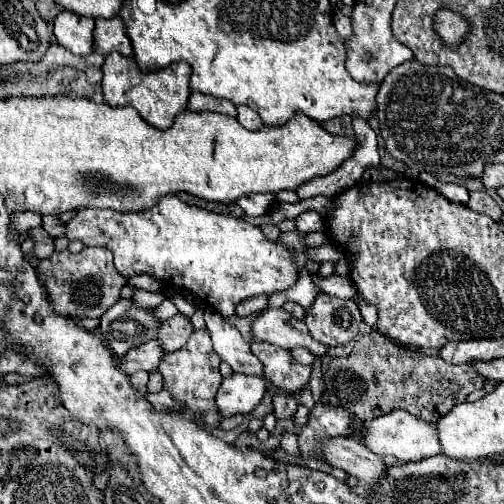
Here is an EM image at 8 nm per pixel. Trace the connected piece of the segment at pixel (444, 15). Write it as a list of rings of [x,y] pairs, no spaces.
[[[442,9],[440,13],[436,13],[436,31],[446,45],[458,45],[464,35],[468,35],[468,23],[462,15]]]

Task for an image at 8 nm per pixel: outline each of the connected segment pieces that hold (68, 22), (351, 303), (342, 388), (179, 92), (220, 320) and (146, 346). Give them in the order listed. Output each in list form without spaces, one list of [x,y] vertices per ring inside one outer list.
[[[62,11],[54,19],[54,35],[58,45],[72,51],[74,55],[90,55],[96,51],[96,47],[92,47],[92,29],[92,17],[74,15],[70,11]]]
[[[320,293],[310,309],[306,309],[304,323],[308,325],[310,335],[328,345],[346,345],[358,333],[360,309],[354,299],[338,299],[326,293]]]
[[[372,329],[372,333],[354,343],[354,349],[346,359],[330,361],[324,385],[326,399],[332,401],[332,405],[354,411],[364,423],[394,409],[404,409],[414,417],[436,423],[456,403],[462,403],[468,393],[480,389],[484,379],[476,373],[464,371],[464,365],[450,365],[442,361],[436,353],[416,347],[400,347],[400,343],[392,343],[392,339]]]
[[[112,53],[106,57],[102,71],[104,71],[102,79],[104,101],[110,107],[120,107],[120,105],[134,107],[140,113],[140,117],[156,129],[168,129],[174,123],[174,117],[186,111],[186,103],[190,97],[190,67],[184,61],[172,63],[170,67],[156,73],[142,73],[134,57]]]
[[[206,311],[206,327],[212,335],[214,351],[232,367],[234,373],[264,377],[264,365],[260,363],[260,359],[252,355],[250,345],[240,337],[238,329],[232,327],[218,311]]]
[[[146,341],[138,349],[130,351],[126,357],[118,359],[118,367],[122,367],[126,373],[136,373],[136,371],[156,371],[160,365],[160,359],[164,355],[162,343],[160,341]]]

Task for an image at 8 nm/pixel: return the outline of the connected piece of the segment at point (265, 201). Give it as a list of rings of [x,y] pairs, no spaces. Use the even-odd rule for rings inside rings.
[[[256,193],[256,195],[246,195],[246,197],[240,197],[236,201],[246,215],[250,217],[260,217],[268,211],[268,207],[274,203],[274,195],[272,193]]]

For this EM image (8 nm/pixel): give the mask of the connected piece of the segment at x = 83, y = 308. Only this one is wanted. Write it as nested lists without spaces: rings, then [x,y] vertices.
[[[84,247],[76,255],[70,253],[68,249],[64,249],[64,251],[56,251],[48,259],[42,259],[40,265],[38,265],[38,273],[40,273],[40,279],[44,281],[44,285],[50,293],[50,301],[52,301],[56,313],[66,315],[66,317],[80,317],[80,319],[84,319],[84,317],[102,317],[120,299],[120,291],[128,283],[128,277],[124,277],[116,271],[112,259],[114,259],[114,255],[104,247]]]

